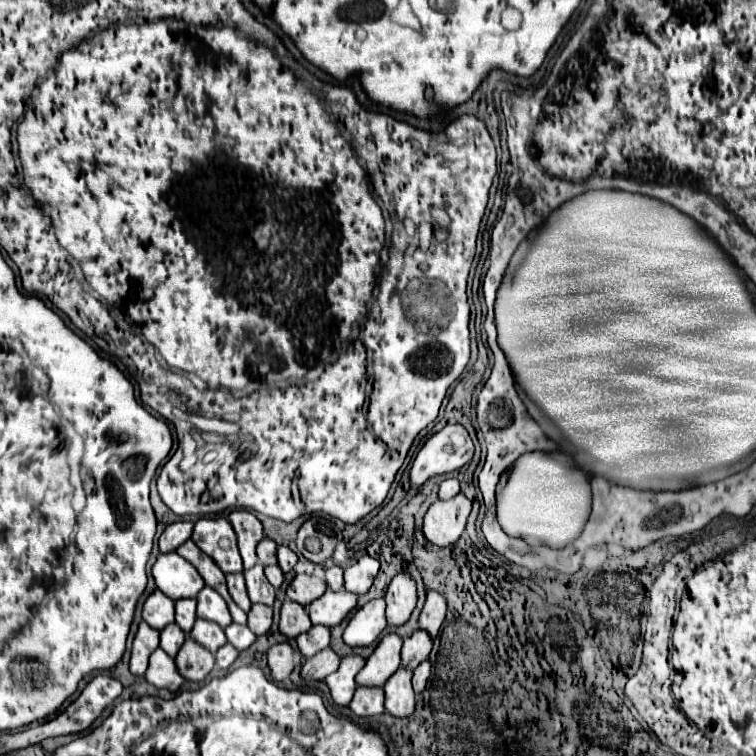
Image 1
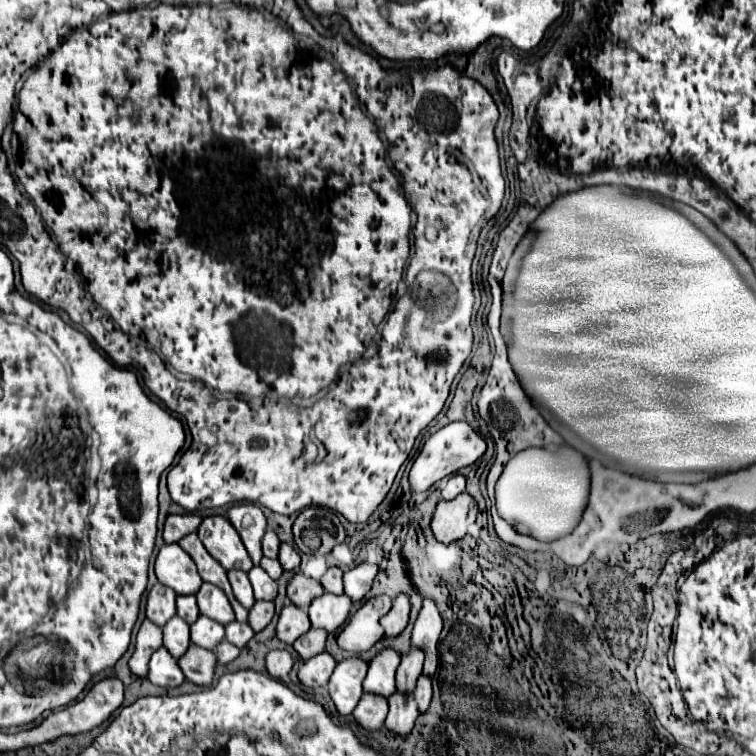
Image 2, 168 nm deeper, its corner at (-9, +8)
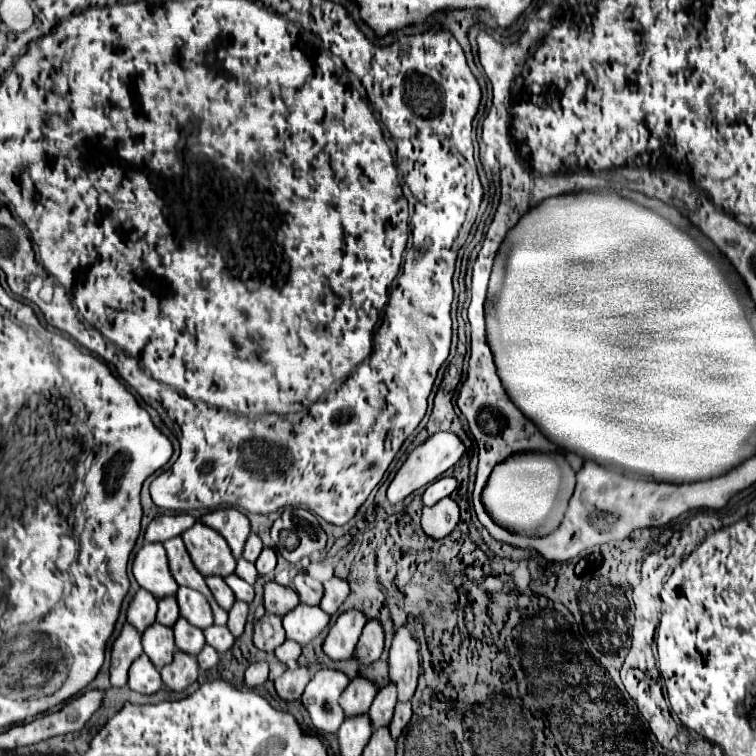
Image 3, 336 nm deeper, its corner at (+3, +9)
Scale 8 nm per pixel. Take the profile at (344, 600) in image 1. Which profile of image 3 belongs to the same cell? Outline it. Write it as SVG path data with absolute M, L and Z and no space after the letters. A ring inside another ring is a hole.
M296 606L292 612L288 612L282 618L282 626L286 630L286 638L298 642L300 646L306 646L310 640L314 640L330 622L330 616L326 612L320 612L318 606Z

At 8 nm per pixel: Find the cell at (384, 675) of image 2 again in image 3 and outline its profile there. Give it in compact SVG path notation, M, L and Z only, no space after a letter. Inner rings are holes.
M354 678L348 688L344 690L342 698L340 698L340 706L344 708L344 714L350 716L360 716L366 714L372 700L376 696L376 686L366 680L366 678Z

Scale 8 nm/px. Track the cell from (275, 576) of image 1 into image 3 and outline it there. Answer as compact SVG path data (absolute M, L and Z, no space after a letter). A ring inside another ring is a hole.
M238 560L238 566L236 566L236 570L234 570L234 574L236 576L240 576L244 582L248 582L248 584L254 584L254 580L258 578L258 572L256 572L256 566L252 564L252 562L248 562L248 560Z

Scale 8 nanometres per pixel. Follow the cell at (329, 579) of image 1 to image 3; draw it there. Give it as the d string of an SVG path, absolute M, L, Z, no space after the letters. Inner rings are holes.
M298 572L294 576L294 590L298 592L300 604L306 604L306 606L316 606L320 602L320 596L324 594L322 584L312 576L308 576L306 572Z

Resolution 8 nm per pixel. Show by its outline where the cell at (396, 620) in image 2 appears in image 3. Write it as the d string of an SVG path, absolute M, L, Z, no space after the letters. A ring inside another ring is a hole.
M370 620L364 630L362 630L362 636L356 644L356 652L354 652L354 658L368 666L372 662L376 662L382 654L382 648L384 648L384 630L382 630L382 624L380 620Z

